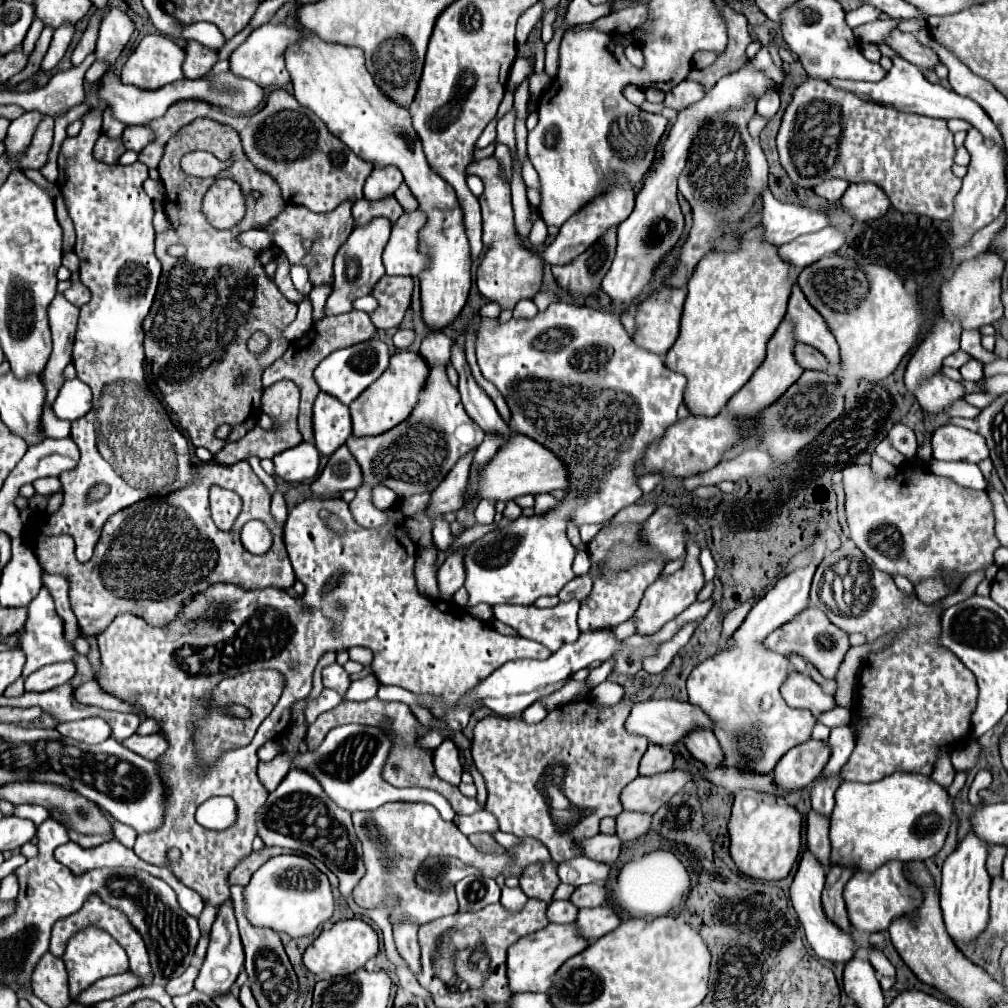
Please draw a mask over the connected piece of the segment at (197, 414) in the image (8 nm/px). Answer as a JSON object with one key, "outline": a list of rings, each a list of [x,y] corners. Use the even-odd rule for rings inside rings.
{"outline":[[[196,119],[182,127],[166,143],[158,173],[166,189],[164,211],[168,229],[156,235],[156,255],[162,263],[162,275],[152,309],[144,319],[146,379],[152,391],[156,385],[162,403],[176,415],[178,427],[190,437],[192,445],[218,453],[226,443],[216,437],[220,425],[226,423],[232,427],[228,441],[238,441],[256,427],[262,415],[262,373],[288,349],[288,341],[280,331],[294,321],[298,307],[266,275],[258,253],[238,241],[238,235],[244,231],[268,227],[274,215],[284,211],[286,203],[272,175],[264,175],[240,151],[238,131],[212,119]],[[196,149],[208,151],[220,161],[234,157],[232,167],[222,171],[222,175],[240,183],[248,207],[244,221],[234,229],[218,231],[200,213],[202,197],[214,179],[186,175],[180,167],[180,159]],[[252,191],[262,191],[262,197],[254,199]],[[178,243],[186,247],[186,255],[168,255],[168,247]],[[222,267],[228,269],[226,275],[220,271]],[[256,331],[262,331],[270,339],[264,353],[250,353],[246,347],[246,341]]]}

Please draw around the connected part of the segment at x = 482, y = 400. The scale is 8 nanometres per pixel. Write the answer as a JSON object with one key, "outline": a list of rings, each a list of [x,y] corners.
{"outline":[[[456,345],[452,347],[452,365],[460,375],[458,391],[462,395],[462,405],[466,409],[466,413],[470,415],[470,419],[476,421],[484,429],[484,433],[496,433],[508,441],[510,439],[510,427],[498,415],[492,399],[474,381],[470,367],[466,363],[466,357]]]}

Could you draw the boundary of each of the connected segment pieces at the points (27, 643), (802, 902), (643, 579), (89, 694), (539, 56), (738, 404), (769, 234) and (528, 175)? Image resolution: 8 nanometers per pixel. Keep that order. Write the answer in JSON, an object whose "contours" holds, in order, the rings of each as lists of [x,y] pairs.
{"contours":[[[[42,587],[40,593],[36,595],[36,599],[32,599],[32,603],[28,605],[28,621],[20,635],[20,647],[26,653],[26,665],[24,665],[24,673],[22,673],[24,679],[44,665],[60,663],[60,661],[74,661],[74,657],[76,657],[76,649],[64,639],[64,621],[56,615],[52,595],[46,587]]],[[[806,851],[802,861],[800,861],[798,873],[792,881],[792,887],[790,887],[790,901],[792,901],[792,907],[798,913],[800,923],[804,925],[806,939],[808,939],[810,947],[814,949],[814,953],[820,959],[826,959],[826,961],[832,961],[832,963],[848,963],[858,953],[860,945],[854,941],[854,937],[850,933],[836,927],[836,923],[832,923],[828,919],[828,915],[824,915],[824,907],[822,907],[822,899],[820,899],[822,889],[824,889],[824,875],[826,873],[824,873],[822,865],[816,859],[812,859],[812,855]]],[[[650,561],[650,563],[644,563],[630,571],[622,571],[616,575],[604,575],[604,577],[596,579],[590,597],[586,601],[582,601],[582,607],[578,613],[580,631],[596,631],[596,627],[616,627],[616,625],[628,621],[634,615],[646,587],[660,577],[662,569],[664,569],[662,561]]],[[[90,679],[88,683],[82,683],[82,685],[74,691],[74,695],[76,695],[76,701],[78,701],[78,703],[96,705],[96,707],[110,709],[110,711],[120,711],[120,713],[132,713],[132,715],[138,715],[140,719],[144,719],[144,713],[138,711],[136,705],[126,703],[126,701],[122,701],[122,699],[110,695],[110,693],[104,693],[96,679]]],[[[531,31],[526,43],[524,45],[519,45],[517,48],[516,57],[521,57],[521,54],[535,54],[536,64],[534,66],[534,71],[536,73],[542,73],[545,68],[545,45],[541,39],[536,39],[534,31]]],[[[784,319],[778,325],[772,339],[768,341],[768,351],[766,351],[764,363],[756,369],[756,373],[750,377],[750,381],[728,401],[726,409],[732,411],[734,415],[752,417],[752,415],[758,415],[768,405],[772,405],[772,401],[776,401],[786,391],[786,387],[790,387],[804,373],[804,369],[796,363],[796,357],[792,355],[792,347],[796,347],[796,337],[792,335],[792,323],[788,323],[788,319]]],[[[770,189],[762,193],[764,215],[762,225],[766,227],[766,241],[772,245],[784,245],[792,239],[820,231],[830,225],[830,217],[824,211],[814,211],[804,205],[780,203],[772,197]]],[[[526,159],[524,161],[524,167],[522,167],[522,177],[524,177],[524,183],[526,183],[526,187],[532,187],[532,189],[538,189],[540,185],[540,179],[538,179],[538,175],[536,175],[536,171],[532,169],[532,163]]]]}

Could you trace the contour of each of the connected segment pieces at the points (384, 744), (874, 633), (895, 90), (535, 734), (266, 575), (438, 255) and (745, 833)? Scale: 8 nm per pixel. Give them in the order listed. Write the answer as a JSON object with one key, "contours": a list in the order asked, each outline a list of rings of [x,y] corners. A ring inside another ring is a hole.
{"contours":[[[[340,725],[334,727],[326,739],[318,745],[318,749],[300,749],[292,757],[292,767],[300,767],[300,771],[308,771],[310,775],[316,775],[318,783],[324,787],[326,795],[344,811],[366,811],[376,809],[388,801],[424,801],[438,809],[444,821],[454,819],[452,805],[442,795],[430,789],[419,787],[396,788],[382,777],[384,763],[388,761],[388,755],[392,753],[394,739],[386,735],[378,727],[370,725]]],[[[844,545],[838,551],[826,555],[826,559],[816,569],[814,581],[812,581],[812,593],[810,603],[818,607],[836,627],[844,629],[846,633],[864,633],[868,641],[878,639],[884,633],[898,631],[898,643],[892,643],[880,653],[870,655],[868,665],[864,665],[858,681],[858,699],[862,713],[866,717],[866,725],[862,733],[858,735],[856,749],[852,751],[848,763],[842,769],[842,779],[846,781],[880,781],[882,777],[896,773],[896,771],[910,771],[910,773],[932,773],[936,747],[938,745],[950,745],[958,741],[964,733],[970,731],[970,715],[976,707],[978,687],[976,677],[972,671],[968,671],[950,651],[936,645],[936,635],[940,633],[940,611],[936,607],[924,605],[918,599],[906,599],[902,591],[894,585],[894,579],[888,573],[878,571],[870,559],[862,555],[860,549],[852,545]],[[840,565],[846,565],[846,573],[838,577],[844,581],[844,593],[838,597],[828,585],[828,581],[838,579],[836,569]]],[[[894,57],[892,59],[894,65],[888,71],[888,75],[882,81],[870,83],[870,81],[850,81],[850,79],[828,79],[828,83],[836,89],[842,91],[852,91],[856,93],[860,99],[864,101],[874,101],[880,105],[888,105],[888,107],[896,107],[896,111],[904,111],[904,113],[918,113],[918,115],[926,115],[926,117],[938,117],[938,119],[966,119],[968,123],[972,123],[972,127],[976,127],[984,137],[990,137],[994,141],[1002,141],[1000,131],[996,129],[996,125],[992,123],[992,119],[988,119],[986,111],[982,111],[982,107],[978,103],[974,103],[968,97],[956,95],[950,89],[944,89],[942,85],[934,85],[928,79],[924,79],[924,75],[920,73],[920,69],[908,61],[904,61],[902,57]]],[[[634,675],[634,677],[626,679],[626,683],[624,683],[624,697],[620,703],[606,707],[606,705],[594,703],[592,699],[570,701],[570,703],[550,711],[546,715],[546,719],[542,719],[540,723],[534,723],[534,725],[522,721],[522,717],[488,715],[488,717],[480,719],[474,727],[474,737],[470,741],[470,753],[472,753],[476,769],[480,771],[480,775],[486,781],[486,789],[488,789],[486,811],[496,817],[500,831],[512,833],[516,837],[540,839],[548,847],[548,851],[556,863],[584,855],[580,843],[584,839],[590,839],[600,833],[600,821],[606,815],[620,815],[624,811],[622,803],[620,803],[620,793],[632,779],[636,779],[640,775],[638,765],[648,747],[648,739],[644,739],[642,735],[628,733],[624,723],[626,723],[626,717],[630,715],[630,709],[636,701],[638,693],[646,691],[650,685],[652,685],[650,679]],[[548,785],[556,785],[568,797],[568,801],[580,815],[578,823],[568,827],[566,831],[560,831],[550,815]]],[[[240,461],[232,467],[204,463],[198,479],[186,489],[160,499],[146,499],[114,513],[106,521],[102,537],[88,563],[77,561],[73,538],[68,535],[38,535],[36,557],[44,571],[54,571],[68,579],[70,605],[78,625],[86,635],[96,637],[124,611],[132,611],[150,625],[162,627],[176,617],[186,599],[204,591],[210,581],[236,583],[244,589],[262,589],[270,585],[290,589],[296,577],[282,535],[282,527],[276,525],[270,513],[270,493],[254,475],[248,461]],[[210,485],[226,487],[242,499],[242,511],[232,531],[220,531],[210,521]],[[250,519],[262,519],[272,533],[272,547],[264,555],[250,555],[240,543],[240,529]]],[[[306,33],[292,47],[288,47],[286,69],[290,73],[294,97],[298,99],[298,103],[312,109],[328,125],[328,129],[338,139],[342,139],[358,157],[362,157],[374,165],[396,165],[402,171],[404,181],[408,183],[410,191],[418,199],[418,207],[428,215],[428,223],[420,231],[420,249],[424,253],[428,253],[432,259],[430,267],[426,271],[422,271],[422,275],[420,275],[422,321],[432,333],[452,327],[452,323],[458,319],[458,315],[468,299],[468,291],[470,291],[470,247],[468,247],[468,239],[464,233],[462,211],[460,211],[454,187],[428,167],[426,157],[422,153],[422,143],[412,127],[410,111],[400,107],[398,103],[392,103],[392,99],[386,99],[388,95],[384,95],[380,91],[380,87],[376,87],[372,75],[368,73],[368,69],[364,65],[364,53],[358,47],[328,43],[314,33]]],[[[738,791],[734,795],[728,833],[730,855],[744,875],[760,881],[778,881],[790,873],[800,855],[802,813],[784,797],[774,797],[760,791]]]]}

